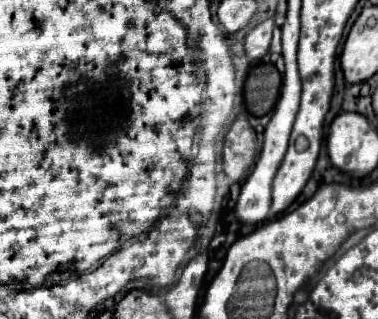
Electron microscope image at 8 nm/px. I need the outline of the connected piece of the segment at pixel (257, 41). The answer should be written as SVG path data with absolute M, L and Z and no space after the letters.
M265 19L257 27L253 27L245 37L245 53L249 59L261 59L271 45L271 33L273 33L275 21Z

